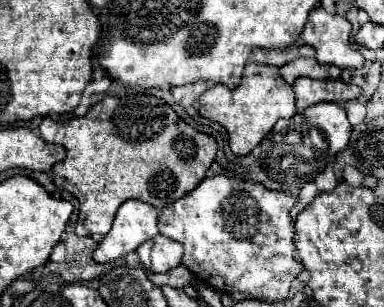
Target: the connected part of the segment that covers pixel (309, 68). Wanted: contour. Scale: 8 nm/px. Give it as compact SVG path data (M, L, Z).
M315 58L291 60L279 72L287 84L293 84L293 80L299 76L307 76L307 78L315 78L315 80L327 80L327 78L337 80L341 76L341 68L319 64Z

